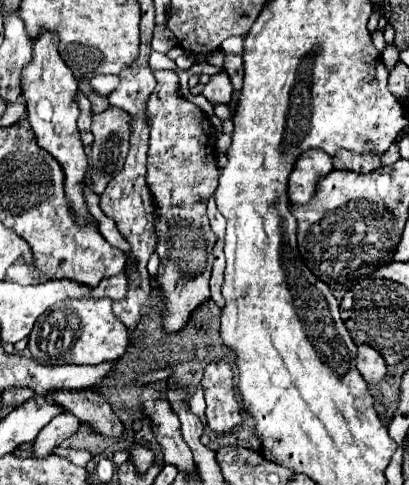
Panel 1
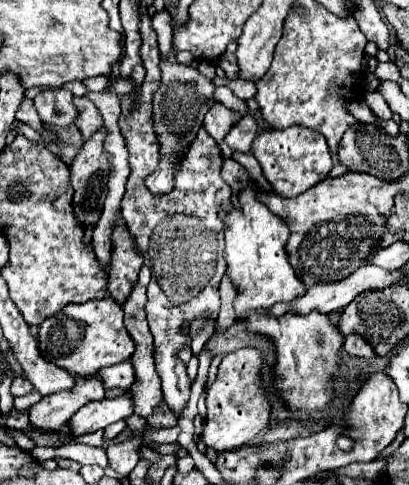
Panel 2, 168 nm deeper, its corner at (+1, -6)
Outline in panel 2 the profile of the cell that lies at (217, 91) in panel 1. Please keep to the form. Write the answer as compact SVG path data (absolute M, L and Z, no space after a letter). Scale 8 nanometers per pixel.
M215 102L215 104L211 104L211 108L209 108L203 124L205 124L207 132L209 132L217 142L221 142L221 140L225 138L225 134L231 130L231 126L233 126L239 118L241 118L239 112L223 106L221 102Z

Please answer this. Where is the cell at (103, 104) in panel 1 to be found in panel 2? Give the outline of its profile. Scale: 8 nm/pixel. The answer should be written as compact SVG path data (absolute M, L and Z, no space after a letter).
M75 98L75 106L79 106L79 130L83 134L83 138L89 138L93 134L93 130L99 130L99 126L103 126L103 118L99 114L99 110L95 108L95 104L91 100L83 98Z

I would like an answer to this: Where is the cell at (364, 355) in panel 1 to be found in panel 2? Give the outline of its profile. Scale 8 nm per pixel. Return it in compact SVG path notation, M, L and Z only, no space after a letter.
M347 336L343 348L349 356L359 356L359 358L373 358L375 356L371 346L367 346L367 342L363 342L363 338L357 338L357 336Z

